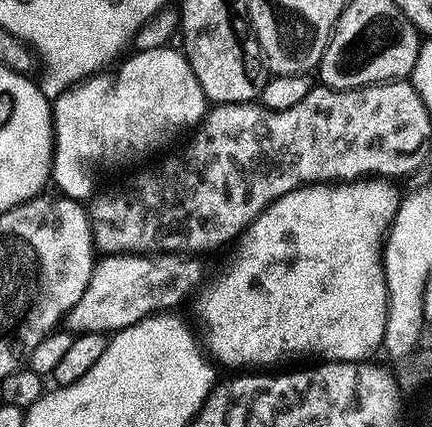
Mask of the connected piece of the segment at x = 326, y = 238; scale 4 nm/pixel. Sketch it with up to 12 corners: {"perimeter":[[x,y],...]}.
{"perimeter":[[389,180],[303,186],[202,301],[254,371],[366,361],[388,319]]}

